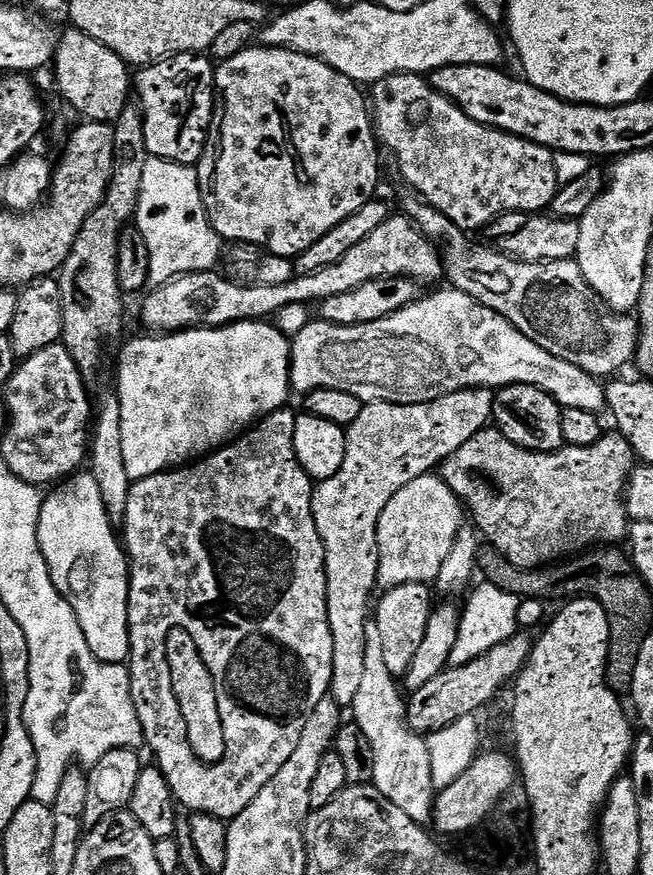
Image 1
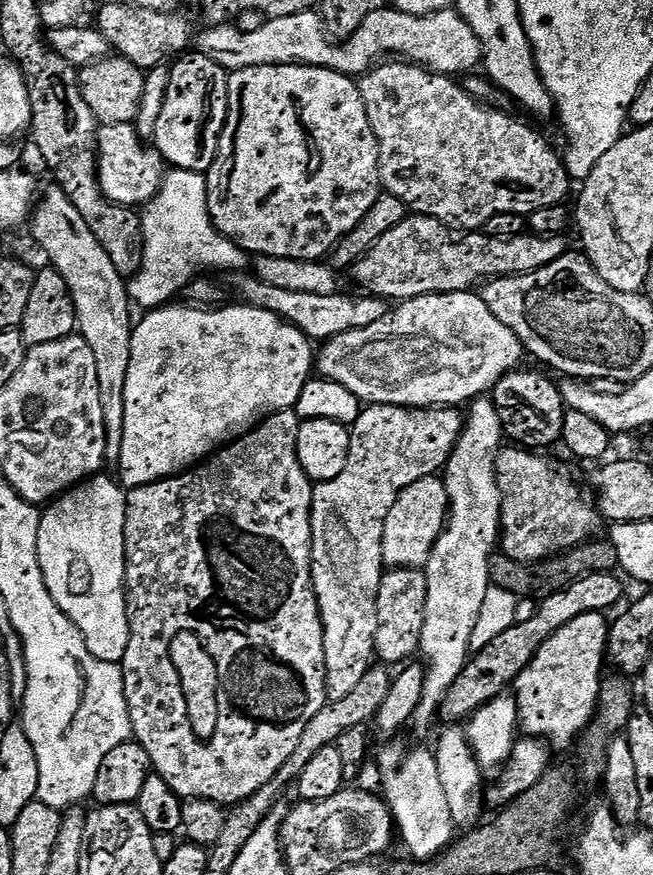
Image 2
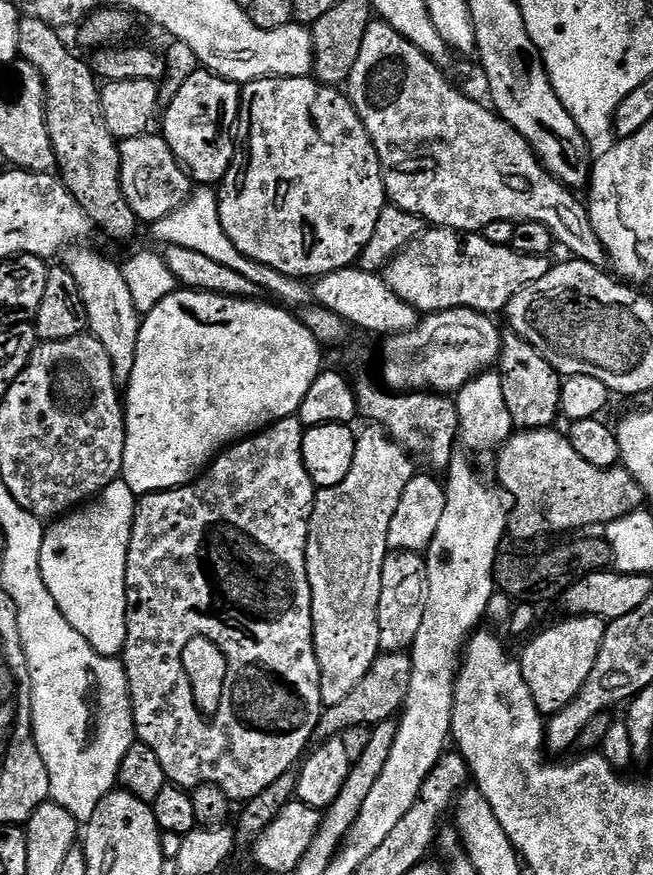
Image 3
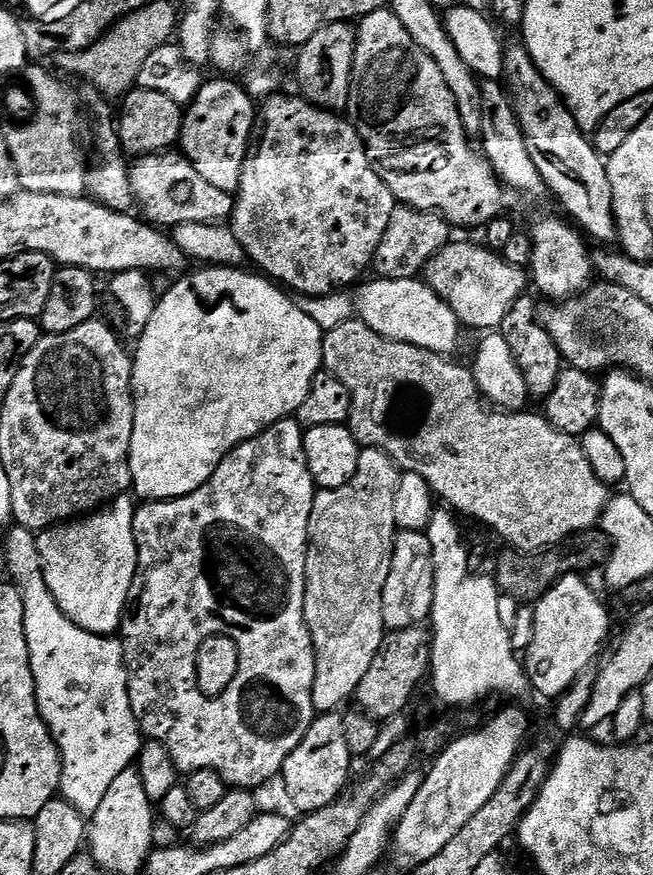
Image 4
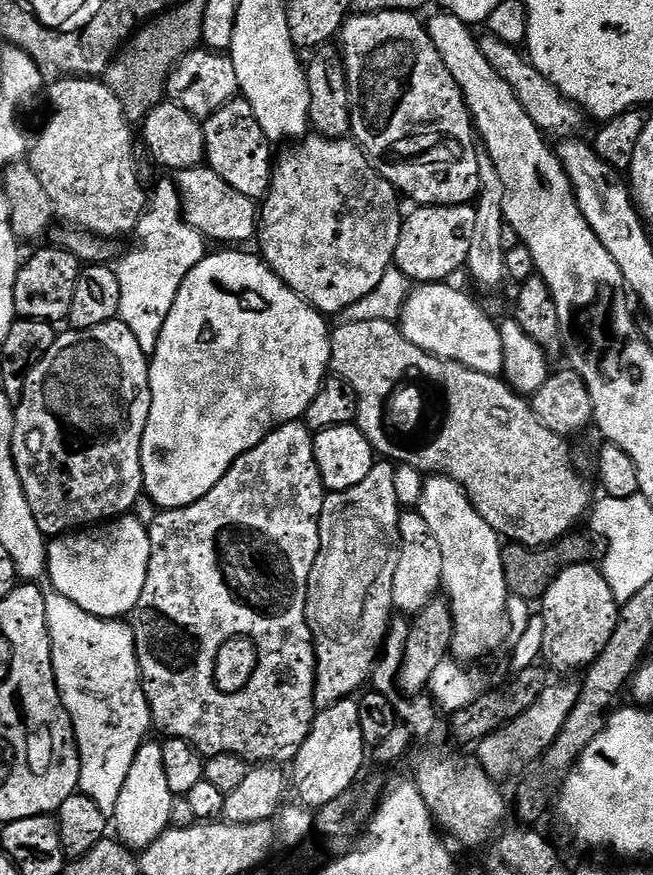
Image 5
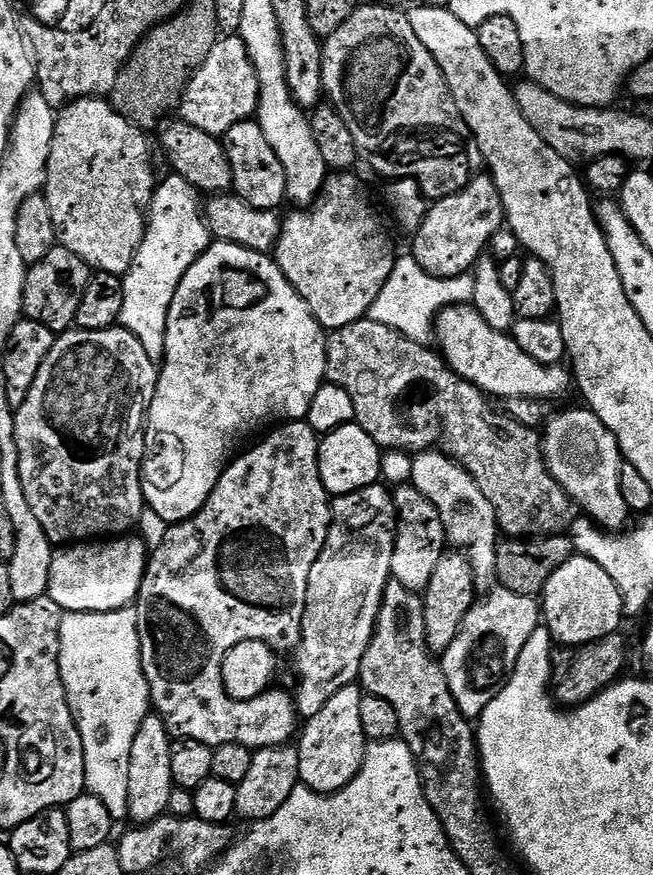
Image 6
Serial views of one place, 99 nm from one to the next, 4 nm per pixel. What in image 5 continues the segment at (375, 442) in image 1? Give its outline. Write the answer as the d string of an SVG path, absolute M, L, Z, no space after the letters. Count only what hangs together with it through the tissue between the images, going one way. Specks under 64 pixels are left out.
M376 462L362 484L345 492L325 495L322 501L318 521L320 549L316 552L316 561L312 563L308 592L304 595L304 621L308 623L308 630L312 633L312 643L316 649L316 688L312 692L312 703L317 709L329 708L339 700L349 699L353 694L359 693L369 683L372 669L382 651L386 632L383 627L380 629L378 617L368 616L368 599L371 598L380 575L383 572L385 575L389 567L390 552L388 556L388 540L384 537L384 528L372 509L372 503L376 500L372 488L392 490L395 487L396 473L393 465L388 462Z

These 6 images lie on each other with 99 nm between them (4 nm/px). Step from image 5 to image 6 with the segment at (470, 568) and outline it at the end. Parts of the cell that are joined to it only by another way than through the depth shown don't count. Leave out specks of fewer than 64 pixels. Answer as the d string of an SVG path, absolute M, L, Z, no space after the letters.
M425 450L412 461L412 487L428 500L444 527L447 543L456 550L466 550L477 585L491 585L496 580L496 545L498 525L494 510L474 482L474 478L450 456L440 450Z

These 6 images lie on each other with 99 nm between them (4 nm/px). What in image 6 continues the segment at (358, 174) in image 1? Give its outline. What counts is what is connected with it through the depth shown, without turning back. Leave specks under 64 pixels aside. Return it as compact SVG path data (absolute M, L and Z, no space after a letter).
M333 175L326 191L311 207L285 215L274 249L276 265L304 299L320 327L328 332L367 317L394 263L384 224L367 190L350 176Z

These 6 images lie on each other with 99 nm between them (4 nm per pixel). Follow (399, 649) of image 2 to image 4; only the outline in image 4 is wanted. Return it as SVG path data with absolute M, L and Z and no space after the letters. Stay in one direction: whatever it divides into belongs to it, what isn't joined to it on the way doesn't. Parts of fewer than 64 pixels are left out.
M424 532L396 533L396 545L392 547L390 574L382 590L382 618L385 629L397 632L403 628L423 625L431 617L436 571L432 561L432 547Z

